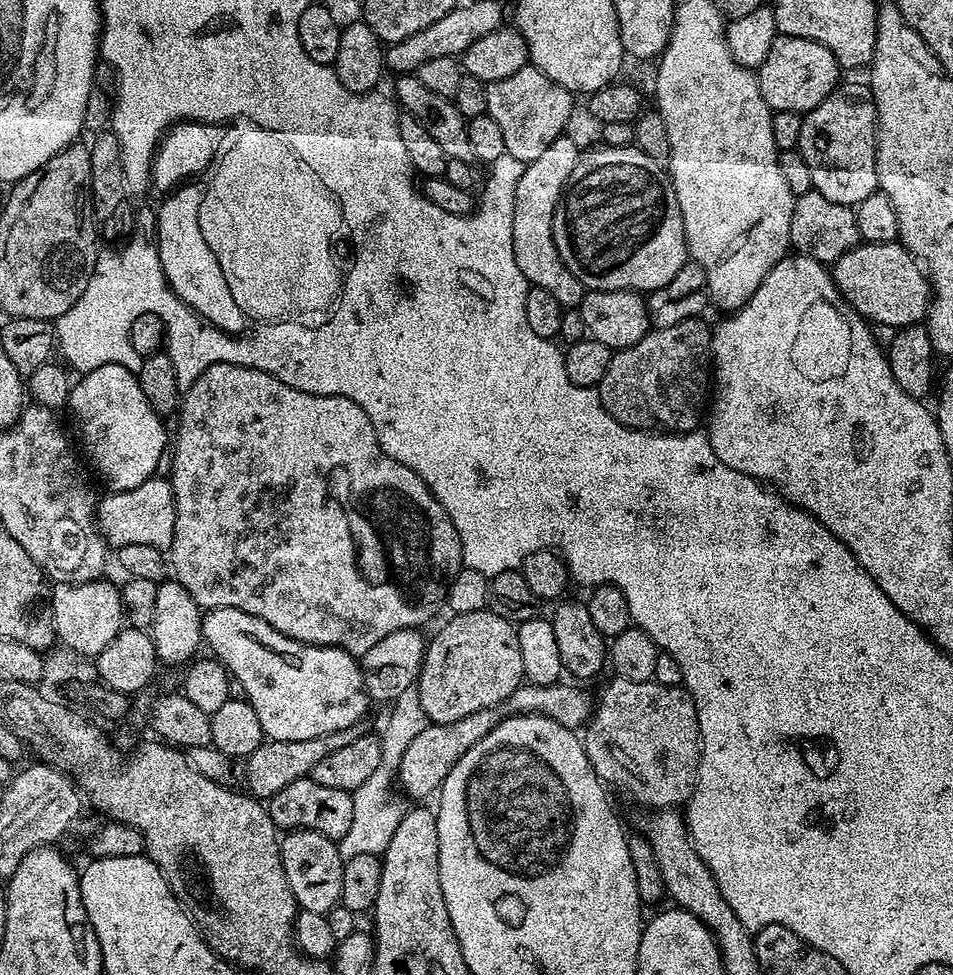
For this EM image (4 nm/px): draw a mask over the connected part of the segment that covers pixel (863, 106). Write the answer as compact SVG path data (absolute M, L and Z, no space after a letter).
M841 83L814 110L803 113L803 118L798 151L810 166L815 192L830 202L855 206L878 191L876 103L867 83Z

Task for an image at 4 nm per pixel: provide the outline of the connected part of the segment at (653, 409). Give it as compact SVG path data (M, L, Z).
M693 318L678 322L678 326L652 328L642 339L634 342L634 346L613 351L610 366L606 366L606 374L598 385L602 406L608 409L618 423L628 428L661 432L697 431L701 427L706 401L710 396L712 334L713 329L710 324L708 328L704 318Z

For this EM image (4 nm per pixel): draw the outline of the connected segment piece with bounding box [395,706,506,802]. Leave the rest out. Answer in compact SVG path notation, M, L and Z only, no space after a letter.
M503 707L487 708L478 710L478 714L466 714L466 718L458 718L458 722L446 722L445 724L433 724L428 722L420 734L415 735L410 746L402 755L401 764L397 768L395 779L398 781L398 788L406 795L413 796L413 801L420 802L423 796L435 797L440 788L444 785L446 774L486 734L490 732L495 724L499 724L506 715Z

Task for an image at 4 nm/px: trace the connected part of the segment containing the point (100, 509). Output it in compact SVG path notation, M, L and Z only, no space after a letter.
M153 478L125 492L109 491L108 497L96 506L96 526L104 536L105 544L113 549L122 546L154 546L161 550L172 547L176 502L171 479Z

